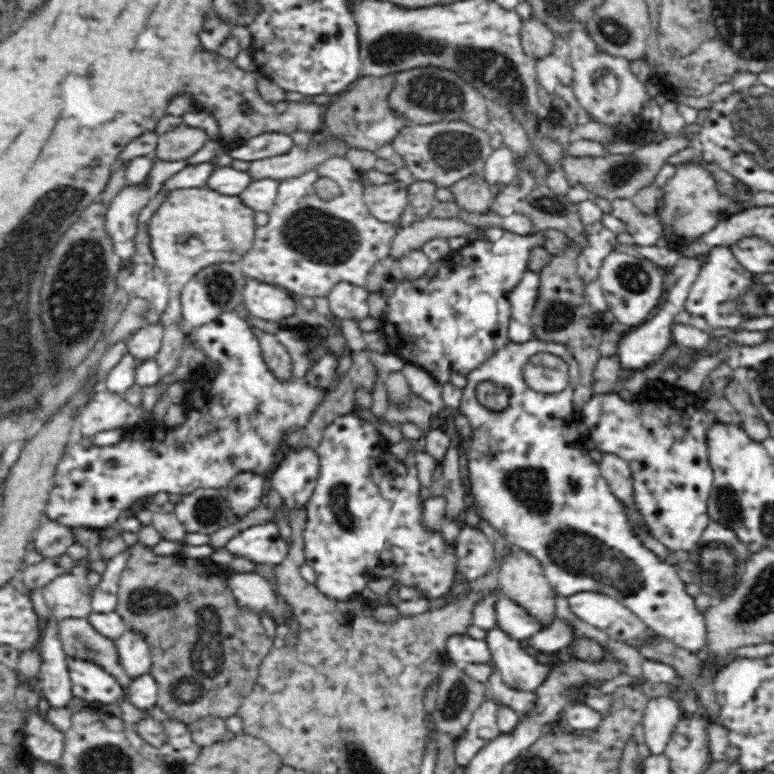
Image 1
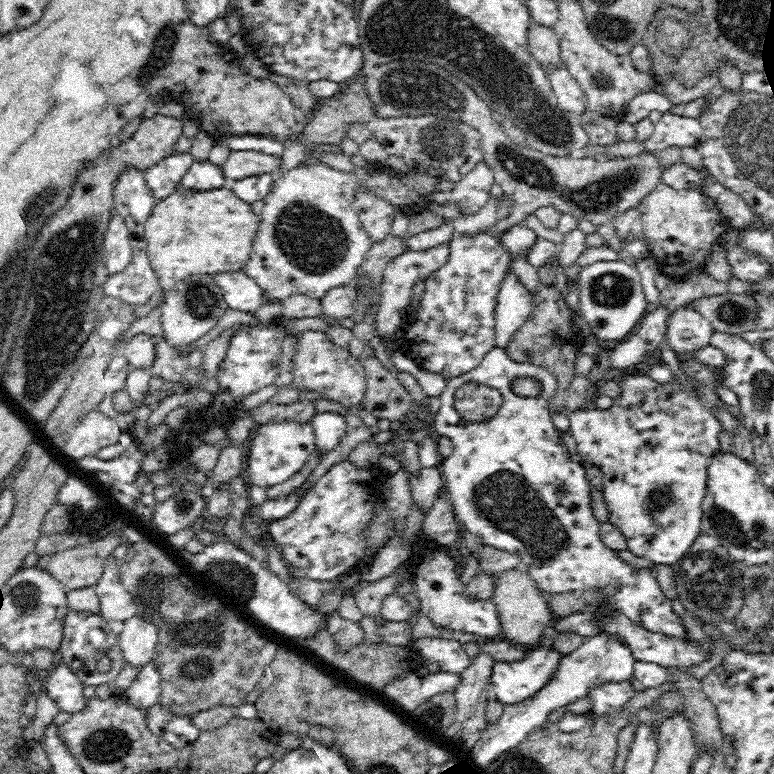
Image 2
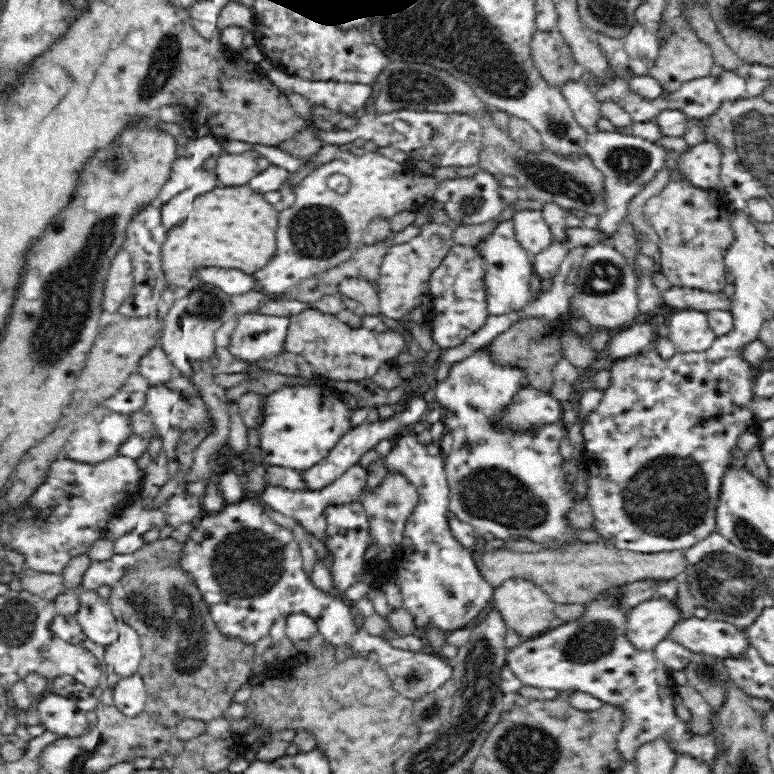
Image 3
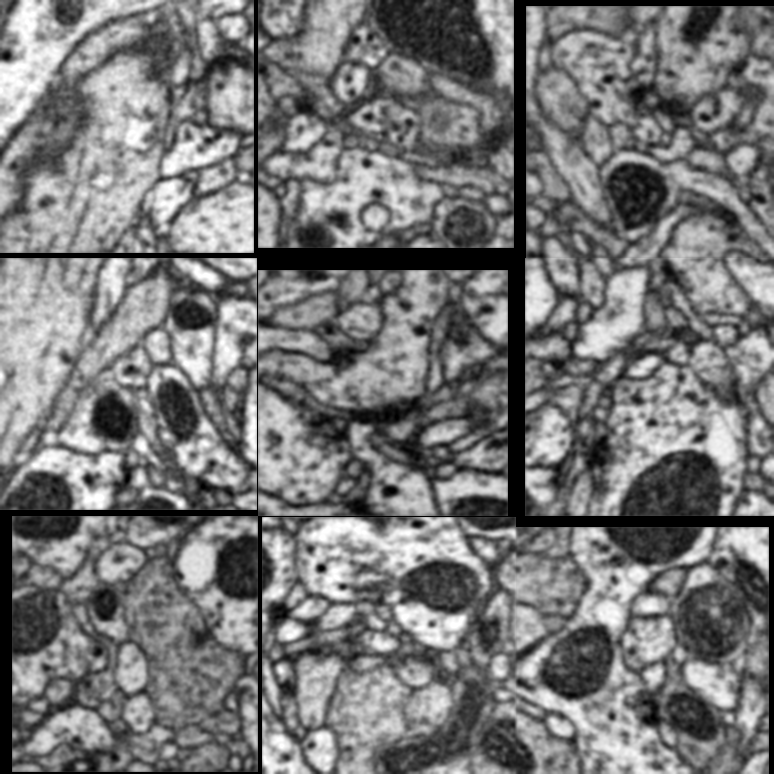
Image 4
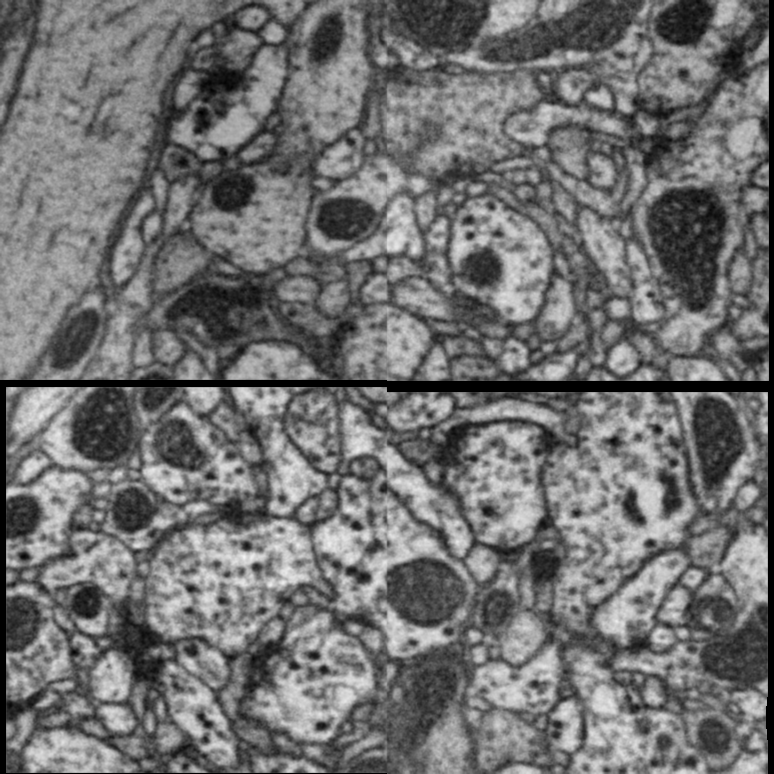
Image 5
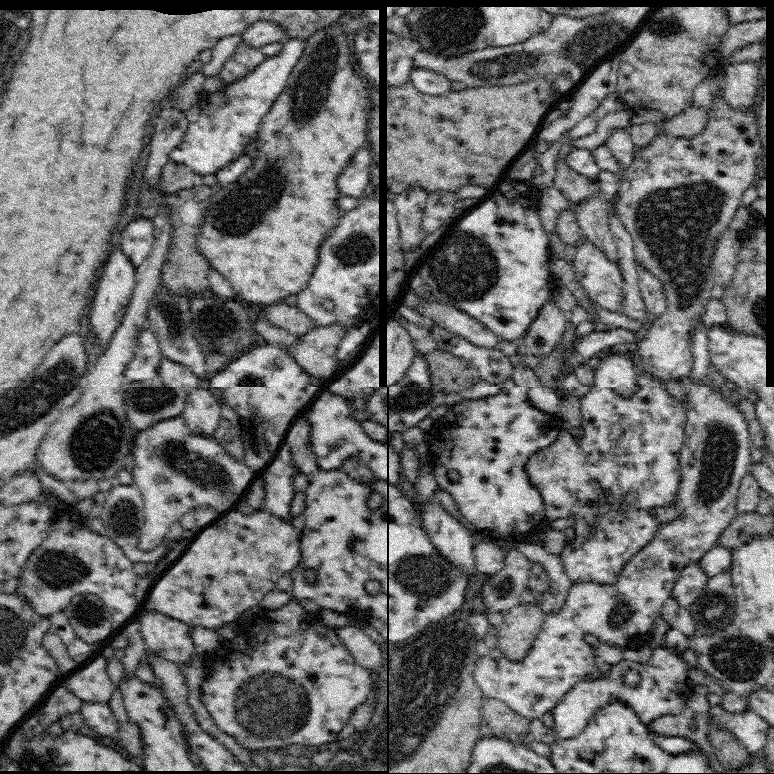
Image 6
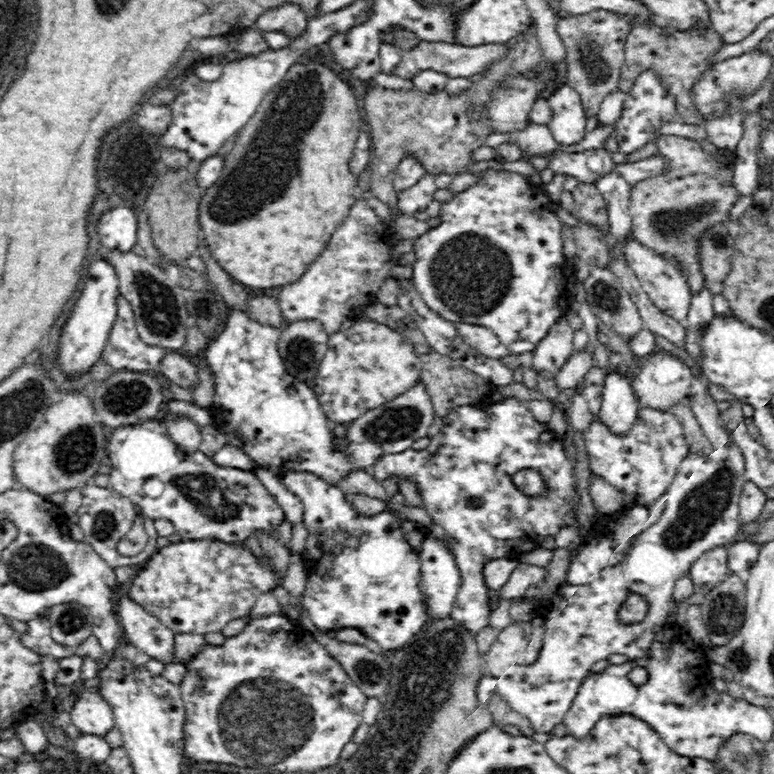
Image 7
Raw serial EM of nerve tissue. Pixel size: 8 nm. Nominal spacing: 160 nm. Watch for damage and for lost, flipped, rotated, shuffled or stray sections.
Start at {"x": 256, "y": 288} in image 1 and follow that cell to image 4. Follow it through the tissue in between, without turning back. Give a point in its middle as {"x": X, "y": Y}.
{"x": 212, "y": 280}

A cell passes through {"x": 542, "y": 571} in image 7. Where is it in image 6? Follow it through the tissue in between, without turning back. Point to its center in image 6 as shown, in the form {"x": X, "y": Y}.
{"x": 500, "y": 594}

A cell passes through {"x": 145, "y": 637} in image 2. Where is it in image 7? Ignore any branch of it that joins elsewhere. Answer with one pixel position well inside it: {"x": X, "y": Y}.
{"x": 92, "y": 715}

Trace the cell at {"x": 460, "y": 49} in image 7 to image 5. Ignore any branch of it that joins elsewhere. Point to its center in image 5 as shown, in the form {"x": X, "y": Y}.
{"x": 597, "y": 22}

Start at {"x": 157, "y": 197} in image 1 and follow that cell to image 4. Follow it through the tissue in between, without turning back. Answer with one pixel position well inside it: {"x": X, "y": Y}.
{"x": 194, "y": 146}

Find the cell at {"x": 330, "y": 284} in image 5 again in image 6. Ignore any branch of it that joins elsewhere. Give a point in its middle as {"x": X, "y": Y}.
{"x": 315, "y": 353}

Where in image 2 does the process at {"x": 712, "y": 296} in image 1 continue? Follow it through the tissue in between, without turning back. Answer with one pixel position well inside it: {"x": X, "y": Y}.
{"x": 688, "y": 333}

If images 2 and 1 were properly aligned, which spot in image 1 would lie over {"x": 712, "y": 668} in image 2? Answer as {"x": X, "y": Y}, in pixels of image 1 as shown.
{"x": 719, "y": 663}

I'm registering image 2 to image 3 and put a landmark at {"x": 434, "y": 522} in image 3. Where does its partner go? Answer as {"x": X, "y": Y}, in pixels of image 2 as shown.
{"x": 428, "y": 532}

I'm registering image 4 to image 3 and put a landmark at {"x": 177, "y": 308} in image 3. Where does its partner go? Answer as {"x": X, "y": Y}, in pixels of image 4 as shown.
{"x": 178, "y": 287}

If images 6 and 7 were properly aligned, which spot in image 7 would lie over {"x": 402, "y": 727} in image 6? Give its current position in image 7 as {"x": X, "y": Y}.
{"x": 397, "y": 740}

